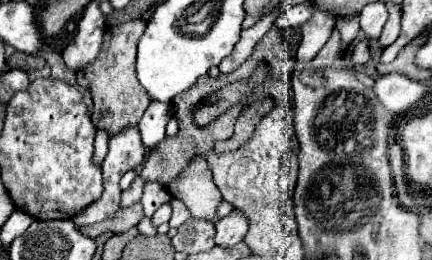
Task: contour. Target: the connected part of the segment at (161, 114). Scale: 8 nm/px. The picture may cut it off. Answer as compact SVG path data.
M152 102L146 108L146 112L144 112L144 116L142 116L140 124L138 124L144 148L150 150L152 146L156 146L156 144L160 144L164 140L164 136L166 136L164 128L166 128L168 120L170 120L170 104Z

